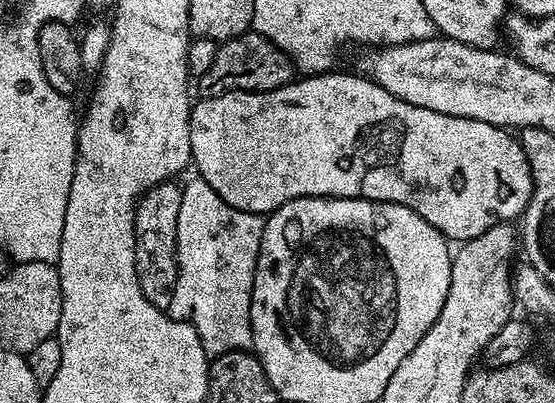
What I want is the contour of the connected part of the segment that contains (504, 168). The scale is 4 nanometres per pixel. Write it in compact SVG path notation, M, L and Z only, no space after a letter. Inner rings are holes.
M315 74L302 76L286 86L275 90L227 90L225 94L202 96L193 103L190 111L190 148L192 151L193 169L232 208L240 208L244 212L269 215L284 204L297 198L368 198L371 202L391 202L412 208L432 228L436 228L447 240L461 244L480 236L488 228L511 220L521 219L526 213L526 206L534 194L534 178L530 175L530 162L522 150L522 143L513 133L503 127L484 124L480 120L448 116L444 112L432 112L432 108L420 108L392 96L384 88L380 88L369 77L358 74Z

